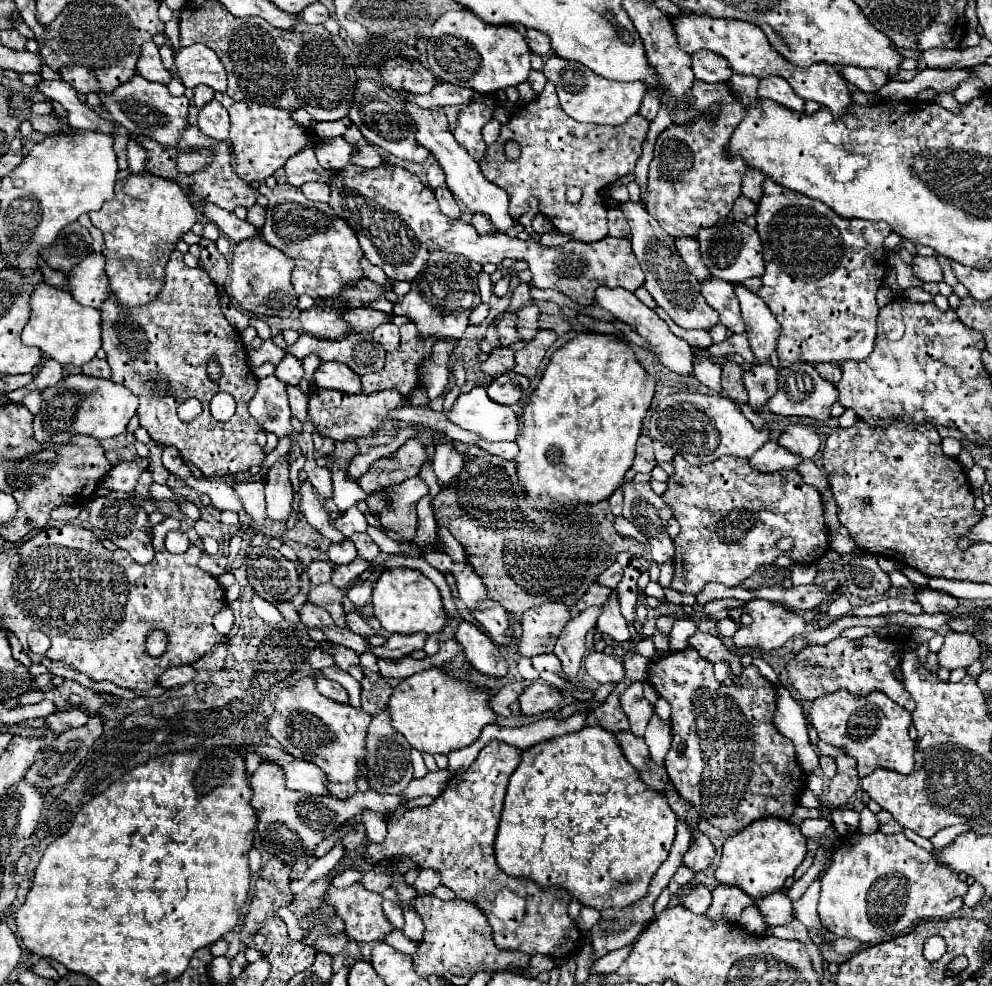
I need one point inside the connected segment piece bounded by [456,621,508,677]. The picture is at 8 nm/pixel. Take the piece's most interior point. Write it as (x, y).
(479, 648)

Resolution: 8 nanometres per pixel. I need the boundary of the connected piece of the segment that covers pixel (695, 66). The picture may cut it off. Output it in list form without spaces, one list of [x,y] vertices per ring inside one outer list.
[[[698,51],[698,53],[692,53],[690,57],[692,57],[692,71],[694,71],[696,79],[700,79],[700,81],[726,83],[732,75],[726,59],[722,59],[720,55],[714,55],[712,51]]]

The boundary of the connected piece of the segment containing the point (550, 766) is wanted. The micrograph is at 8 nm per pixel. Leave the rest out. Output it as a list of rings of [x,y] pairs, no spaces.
[[[594,725],[594,727],[584,727],[584,729],[576,731],[576,733],[566,733],[566,735],[554,737],[554,739],[542,741],[542,743],[522,751],[522,761],[516,767],[516,771],[512,773],[510,783],[508,783],[508,791],[506,791],[506,799],[504,799],[504,811],[502,811],[502,819],[500,819],[494,851],[496,851],[498,865],[502,867],[502,871],[506,875],[530,877],[530,879],[536,879],[536,883],[542,885],[542,887],[548,887],[548,885],[566,887],[574,899],[578,899],[582,905],[594,907],[598,911],[622,909],[622,907],[628,907],[630,903],[642,899],[642,895],[646,895],[646,887],[648,887],[654,871],[660,867],[662,861],[666,861],[668,851],[670,851],[670,847],[674,843],[676,823],[678,823],[678,817],[674,815],[674,811],[666,803],[666,797],[660,791],[648,787],[640,779],[638,771],[626,761],[622,749],[618,745],[616,735],[610,733],[608,729],[600,727],[600,725]]]

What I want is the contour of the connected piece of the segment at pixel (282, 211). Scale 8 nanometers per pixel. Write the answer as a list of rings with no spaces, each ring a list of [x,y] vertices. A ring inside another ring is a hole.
[[[286,183],[276,185],[274,189],[260,185],[258,191],[270,201],[266,207],[262,239],[296,261],[296,267],[292,271],[292,285],[296,295],[306,293],[314,299],[338,295],[344,283],[356,281],[364,275],[360,269],[360,257],[364,253],[358,245],[356,235],[354,231],[350,231],[344,219],[338,219],[330,211],[328,203],[310,201],[298,187]]]

